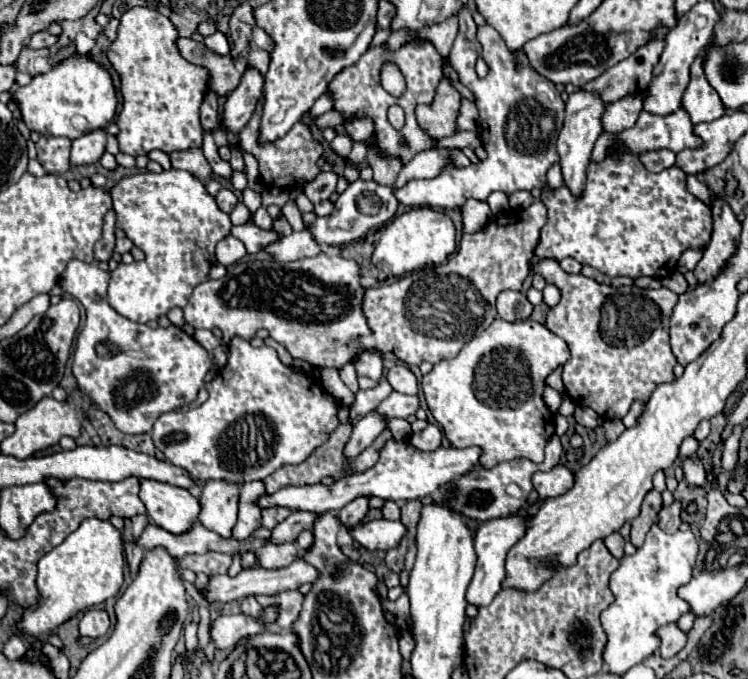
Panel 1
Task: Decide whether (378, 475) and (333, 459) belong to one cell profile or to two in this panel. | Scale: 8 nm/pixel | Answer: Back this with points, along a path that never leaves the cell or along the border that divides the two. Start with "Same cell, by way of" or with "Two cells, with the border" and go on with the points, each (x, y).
Two cells, with the border (337, 481), (345, 478), (345, 476), (349, 476), (349, 474), (361, 474), (361, 472), (366, 472), (369, 468), (373, 468), (379, 461), (380, 455)

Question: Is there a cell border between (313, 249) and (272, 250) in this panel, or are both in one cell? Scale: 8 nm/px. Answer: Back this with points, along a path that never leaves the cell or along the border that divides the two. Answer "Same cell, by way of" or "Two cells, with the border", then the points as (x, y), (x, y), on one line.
Same cell, by way of (292, 250)

